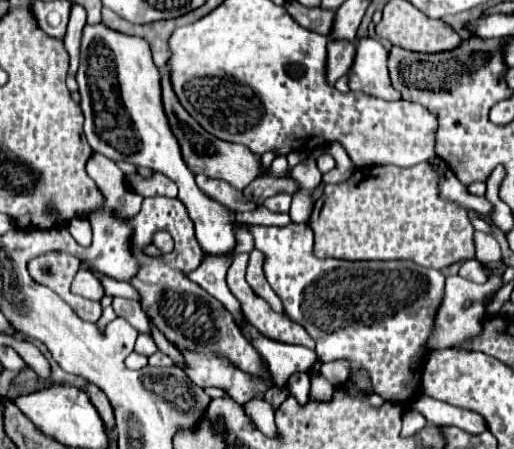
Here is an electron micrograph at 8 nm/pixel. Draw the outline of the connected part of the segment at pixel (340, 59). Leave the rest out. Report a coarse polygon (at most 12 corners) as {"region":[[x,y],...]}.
{"region":[[328,41],[326,81],[334,85],[354,59],[354,43]]}

